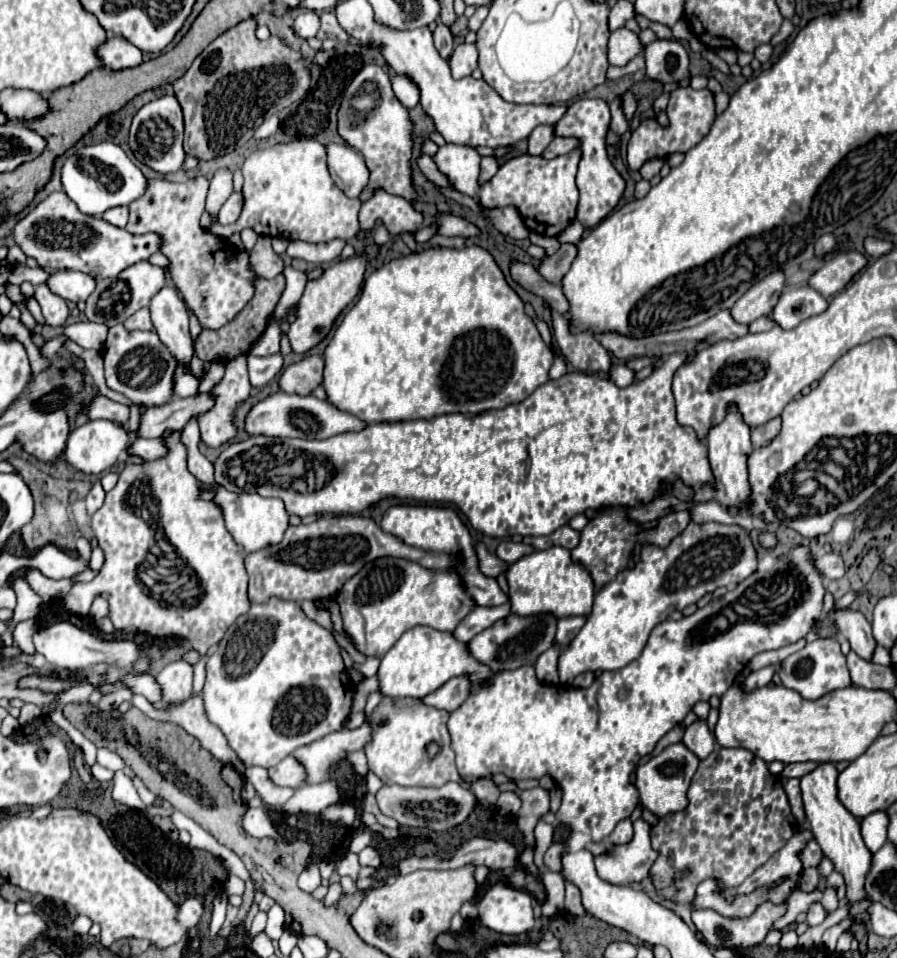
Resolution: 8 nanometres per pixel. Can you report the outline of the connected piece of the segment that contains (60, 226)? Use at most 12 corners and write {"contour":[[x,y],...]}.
{"contour":[[52,192],[12,238],[46,272],[116,278],[158,252]]}

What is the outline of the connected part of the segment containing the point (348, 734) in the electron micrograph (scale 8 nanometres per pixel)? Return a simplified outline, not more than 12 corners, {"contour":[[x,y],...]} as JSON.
{"contour":[[370,726],[332,732],[294,752],[308,784],[328,776],[334,760],[362,750]]}

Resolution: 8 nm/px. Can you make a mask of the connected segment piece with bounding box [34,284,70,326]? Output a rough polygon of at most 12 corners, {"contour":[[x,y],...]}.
{"contour":[[46,284],[36,288],[48,326],[64,326],[70,312]]}

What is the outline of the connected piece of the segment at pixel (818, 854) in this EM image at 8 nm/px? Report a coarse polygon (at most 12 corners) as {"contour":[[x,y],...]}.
{"contour":[[816,840],[802,850],[804,868],[818,866],[824,858]]}

